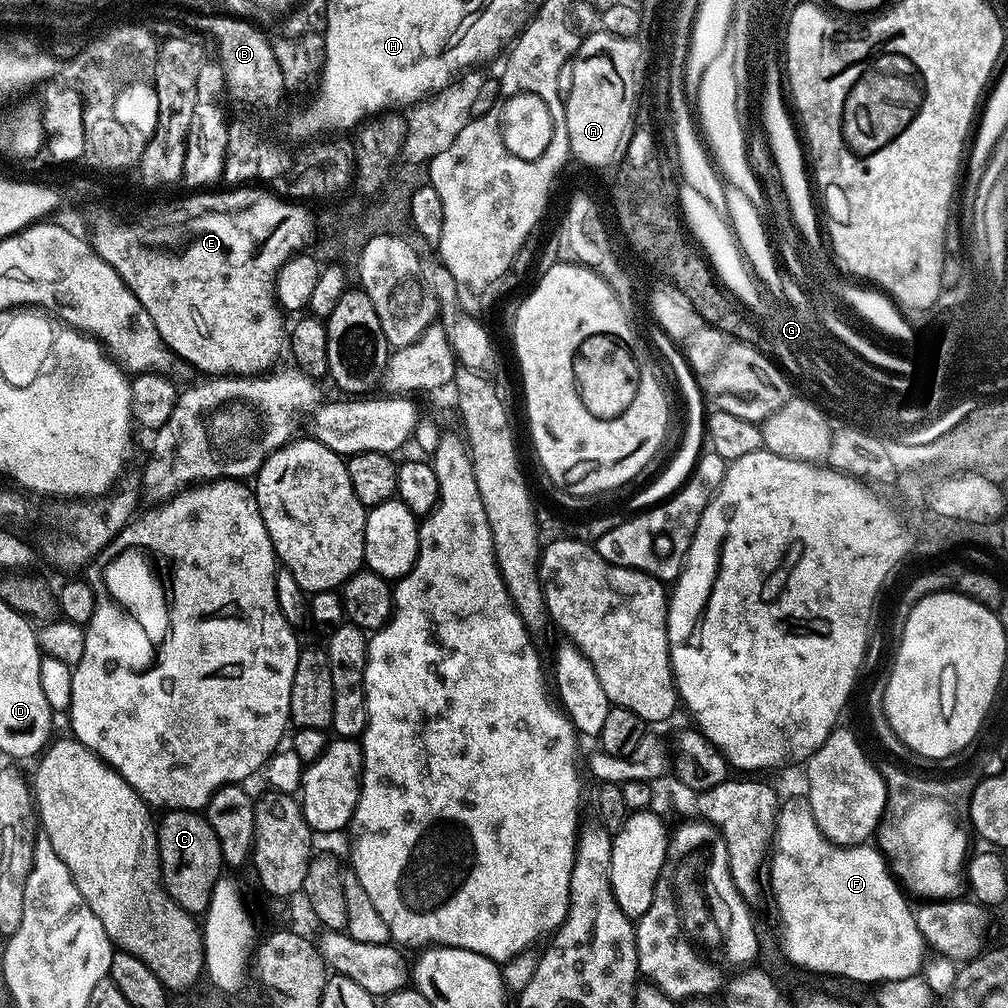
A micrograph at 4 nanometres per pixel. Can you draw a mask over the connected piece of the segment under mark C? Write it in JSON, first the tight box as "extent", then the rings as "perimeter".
{"extent":[156,810,225,914],"perimeter":[[[168,810],[163,813],[164,817],[159,817],[156,825],[156,841],[158,842],[158,854],[160,855],[160,877],[164,879],[164,888],[182,906],[182,910],[193,914],[204,914],[210,906],[210,898],[214,892],[215,883],[222,876],[225,867],[222,858],[222,850],[218,846],[218,834],[210,826],[207,815],[200,812],[177,812]]]}

